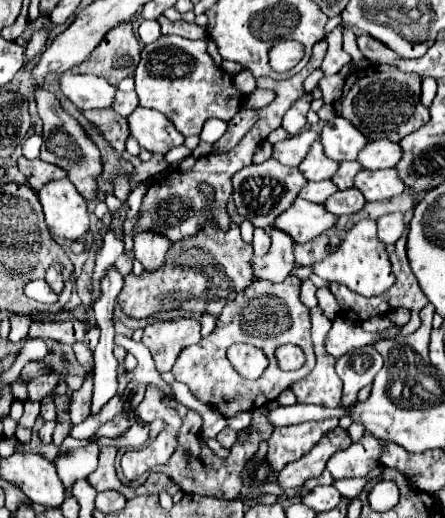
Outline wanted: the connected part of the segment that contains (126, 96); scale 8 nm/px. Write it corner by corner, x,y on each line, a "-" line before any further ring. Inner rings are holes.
118,90
116,100
114,100
112,108
114,108
120,116
124,116
124,118
126,118
128,114
132,114
132,110
134,110
134,108
138,108
136,92
120,92
120,90

